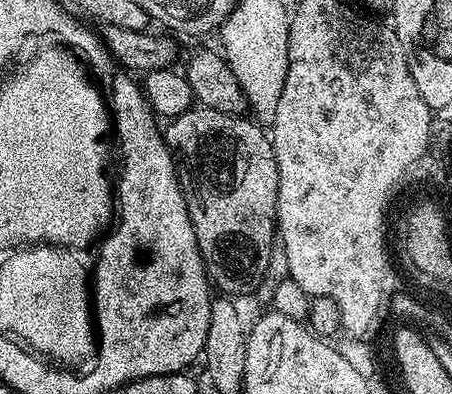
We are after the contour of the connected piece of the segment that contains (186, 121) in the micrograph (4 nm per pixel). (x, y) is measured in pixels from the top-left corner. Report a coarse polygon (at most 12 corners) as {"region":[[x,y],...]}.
{"region":[[189,108],[164,128],[202,264],[253,293],[276,237],[267,129]]}

